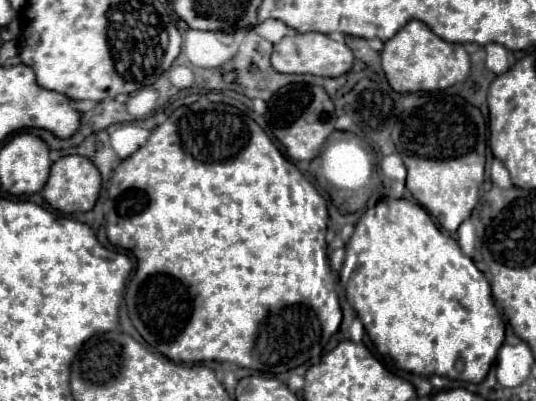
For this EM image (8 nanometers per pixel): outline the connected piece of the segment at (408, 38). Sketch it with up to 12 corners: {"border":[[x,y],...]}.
{"border":[[421,21],[385,41],[397,93],[447,89],[471,67],[461,43]]}

